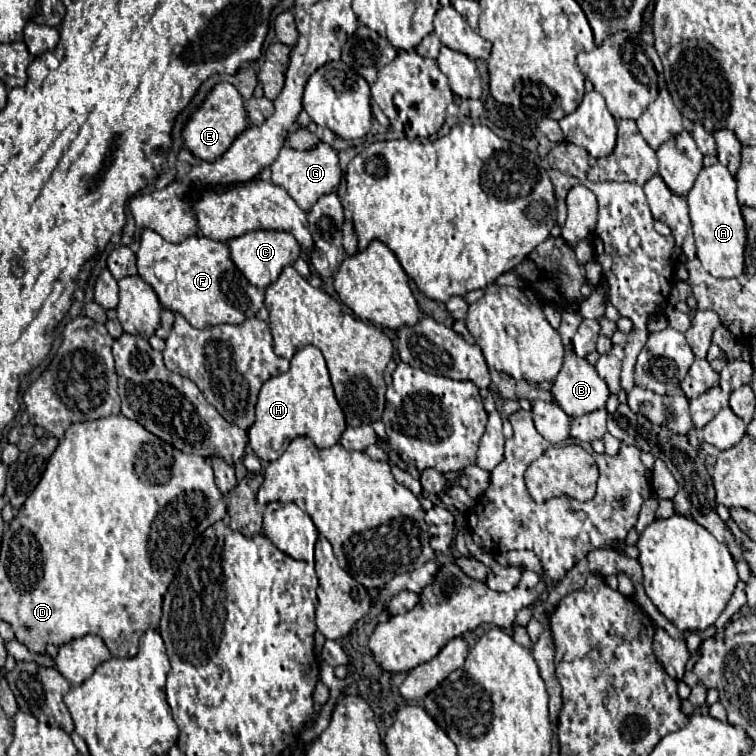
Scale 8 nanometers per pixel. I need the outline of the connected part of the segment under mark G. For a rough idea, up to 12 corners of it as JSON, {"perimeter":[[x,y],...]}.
{"perimeter":[[283,147],[271,181],[303,211],[341,181],[337,151]]}

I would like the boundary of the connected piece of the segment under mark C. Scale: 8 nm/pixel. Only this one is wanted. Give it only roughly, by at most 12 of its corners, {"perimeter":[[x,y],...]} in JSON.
{"perimeter":[[285,231],[231,239],[231,259],[257,289],[301,255]]}

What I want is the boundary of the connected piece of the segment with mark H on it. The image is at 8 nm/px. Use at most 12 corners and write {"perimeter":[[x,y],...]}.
{"perimeter":[[321,351],[263,383],[249,445],[263,463],[299,435],[319,449],[347,427]]}

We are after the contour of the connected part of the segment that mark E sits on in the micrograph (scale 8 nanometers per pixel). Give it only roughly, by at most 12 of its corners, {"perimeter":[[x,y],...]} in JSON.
{"perimeter":[[219,83],[185,125],[187,149],[215,161],[249,127],[243,97]]}

